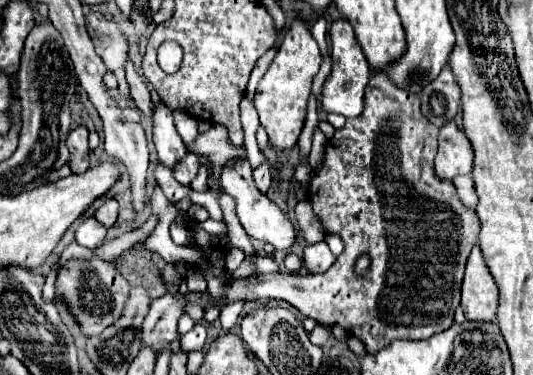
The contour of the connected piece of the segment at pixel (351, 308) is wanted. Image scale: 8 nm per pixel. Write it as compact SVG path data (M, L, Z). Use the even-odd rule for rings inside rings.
M375 70L365 90L365 110L357 118L347 118L341 130L335 130L335 136L329 140L333 152L325 152L317 170L313 170L307 200L311 202L315 216L319 218L323 232L327 236L337 234L345 250L337 262L323 274L291 274L291 272L271 272L255 274L249 278L233 278L221 298L213 298L209 292L175 292L165 294L153 300L151 310L143 322L143 342L155 350L163 350L171 340L177 338L177 322L185 314L185 304L199 304L201 308L217 306L225 308L235 302L247 300L269 300L279 298L295 306L303 316L315 318L319 324L337 324L347 334L359 338L369 354L377 354L393 340L427 340L433 334L447 330L453 324L455 308L461 298L461 280L465 272L465 262L471 248L479 238L479 220L477 214L463 208L455 196L455 188L447 182L447 190L433 190L433 196L427 190L421 190L421 156L425 142L427 120L413 112L413 106L419 106L415 94L407 94L389 82L383 70ZM413 156L419 156L417 166ZM359 254L371 254L371 270L365 276L353 272L355 260Z

